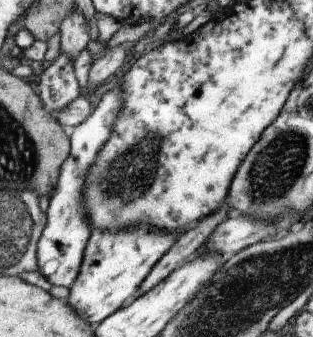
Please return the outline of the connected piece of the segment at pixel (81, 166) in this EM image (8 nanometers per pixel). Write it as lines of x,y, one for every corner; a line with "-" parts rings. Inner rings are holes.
120,82
116,88
109,90
100,101
96,102
93,115
86,122
71,130
73,152
65,162
59,186
52,196
48,209
48,228
39,242
40,274
46,276
48,282
52,282
54,286
66,286
71,289
81,275
87,248
94,232
92,218
88,216
86,210
86,192
84,192
88,184
88,174
92,166
98,162
100,152
104,150
108,140
114,136
118,118
125,109
124,104
126,104
126,90

